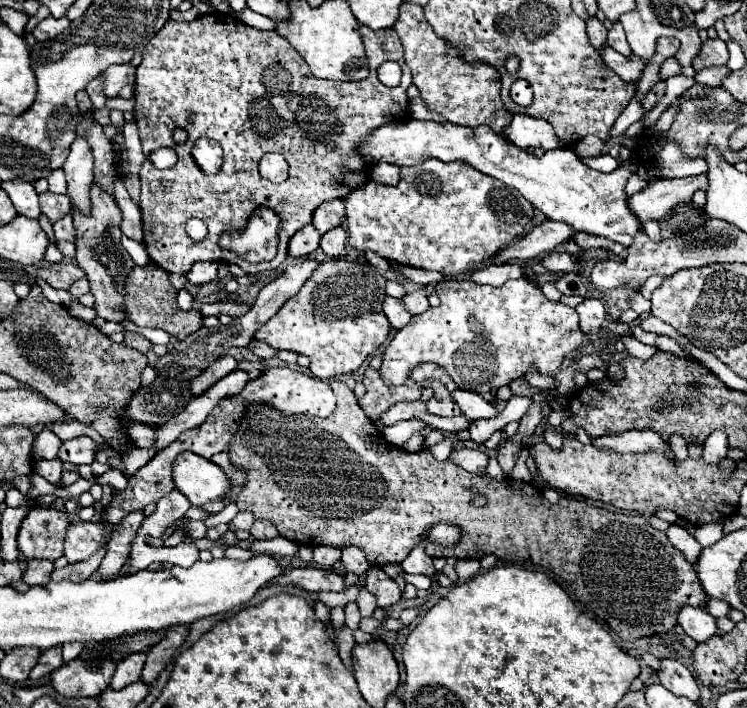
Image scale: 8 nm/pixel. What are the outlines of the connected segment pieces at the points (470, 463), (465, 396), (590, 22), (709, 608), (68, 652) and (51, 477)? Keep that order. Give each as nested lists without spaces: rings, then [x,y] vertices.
[[[468,448],[452,450],[450,460],[456,466],[460,466],[466,472],[472,472],[472,474],[484,474],[486,464],[488,464],[488,456],[482,450],[468,450]]]
[[[454,390],[450,392],[454,404],[460,408],[460,412],[468,420],[478,420],[478,418],[494,418],[498,416],[498,408],[490,402],[486,402],[480,394],[476,392],[466,392],[466,390]]]
[[[588,18],[586,20],[586,32],[588,32],[590,44],[600,52],[606,46],[606,34],[608,34],[604,24],[598,18]]]
[[[708,598],[708,600],[706,600],[706,612],[712,614],[714,618],[720,618],[720,616],[728,616],[730,606],[726,606],[726,602],[718,602],[718,600]]]
[[[79,642],[66,643],[62,645],[62,656],[64,663],[68,663],[79,657],[83,652],[84,645]]]
[[[52,458],[52,460],[38,460],[34,464],[34,472],[44,476],[50,484],[56,484],[62,476],[62,460],[60,458]]]

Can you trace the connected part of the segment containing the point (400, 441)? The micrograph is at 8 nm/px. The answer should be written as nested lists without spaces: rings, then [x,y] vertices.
[[[412,418],[412,420],[406,420],[406,422],[398,422],[390,428],[384,430],[384,438],[394,444],[394,446],[404,446],[404,442],[418,430],[424,430],[426,428],[426,422],[424,420],[418,420],[418,418]]]

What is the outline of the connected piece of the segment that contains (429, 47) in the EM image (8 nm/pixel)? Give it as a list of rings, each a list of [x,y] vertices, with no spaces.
[[[402,2],[394,30],[404,46],[404,58],[412,70],[412,84],[420,90],[420,98],[426,102],[428,110],[442,114],[452,124],[474,128],[488,126],[496,134],[506,136],[504,130],[512,114],[500,100],[500,74],[494,66],[486,62],[466,62],[452,44],[436,36],[424,18],[424,10],[412,2]]]

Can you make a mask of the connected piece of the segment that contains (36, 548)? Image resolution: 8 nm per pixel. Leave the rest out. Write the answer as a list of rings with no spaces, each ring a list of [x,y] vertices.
[[[32,508],[24,518],[18,534],[20,554],[28,560],[56,560],[64,550],[68,514],[56,508]]]

